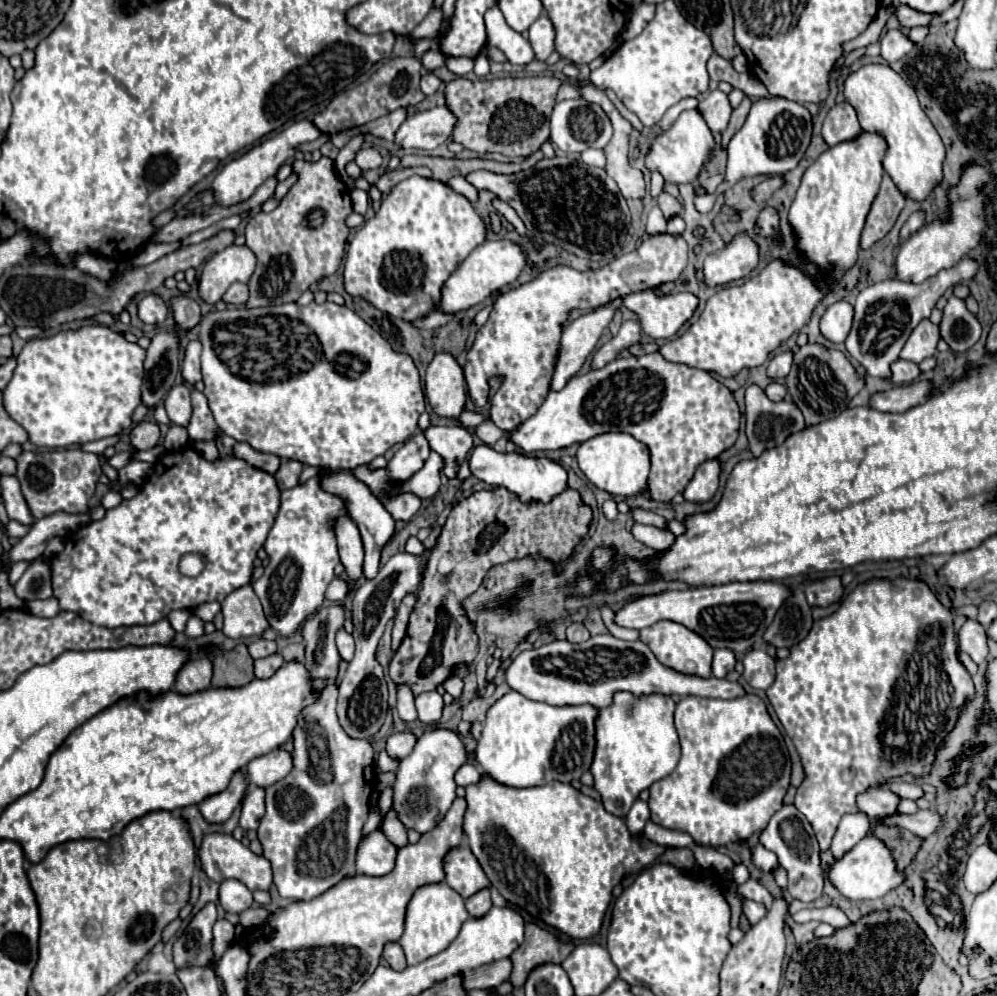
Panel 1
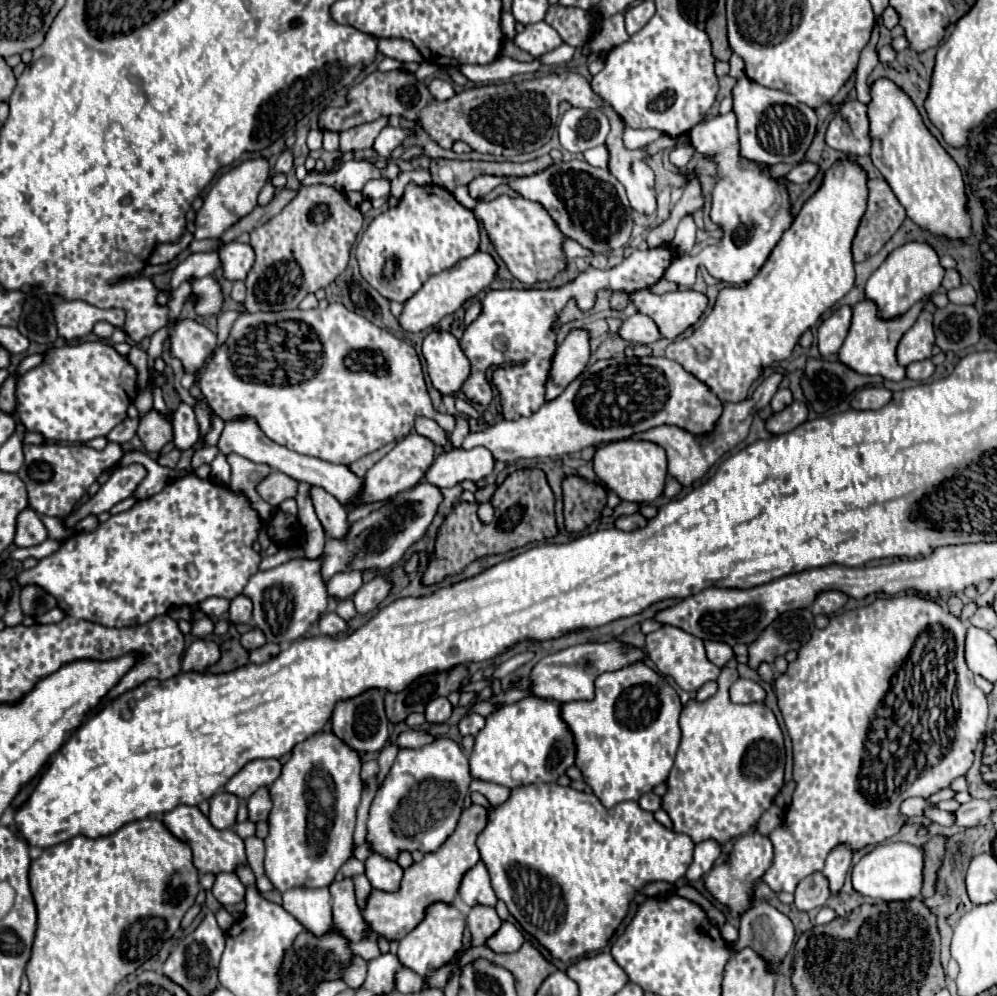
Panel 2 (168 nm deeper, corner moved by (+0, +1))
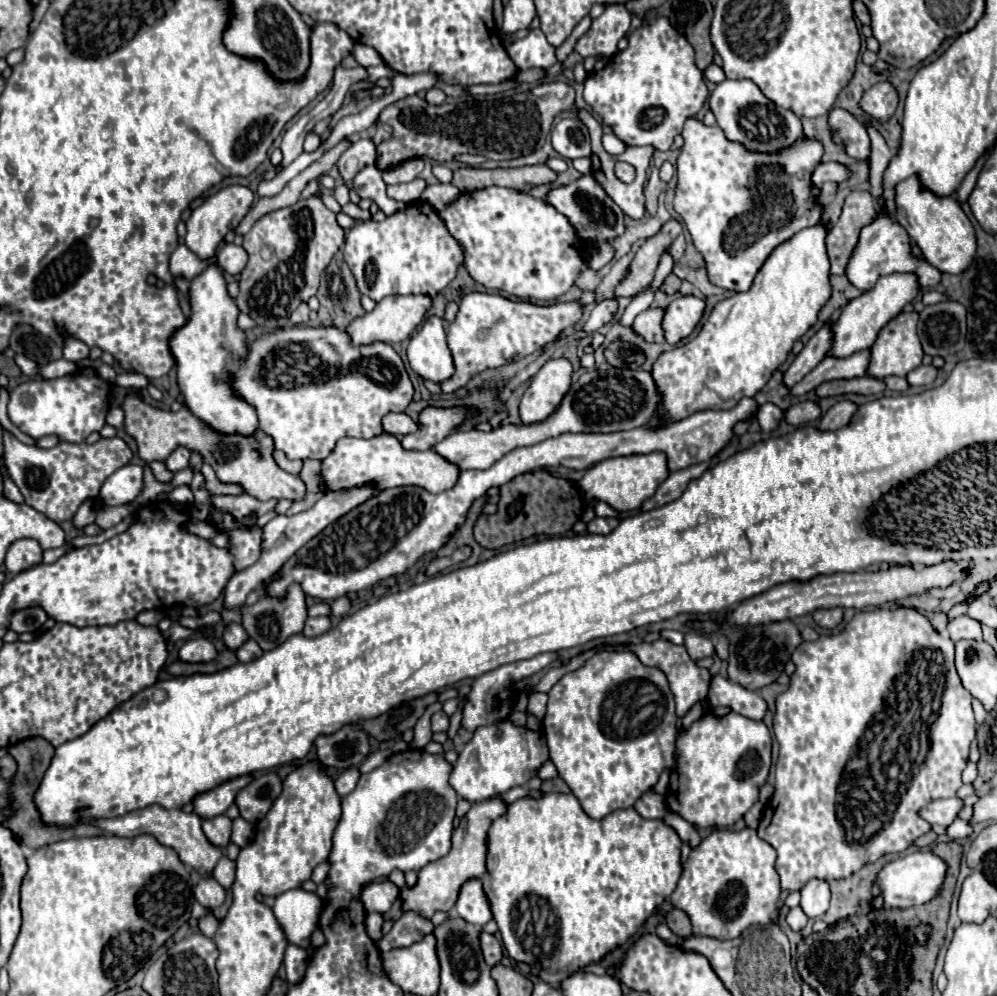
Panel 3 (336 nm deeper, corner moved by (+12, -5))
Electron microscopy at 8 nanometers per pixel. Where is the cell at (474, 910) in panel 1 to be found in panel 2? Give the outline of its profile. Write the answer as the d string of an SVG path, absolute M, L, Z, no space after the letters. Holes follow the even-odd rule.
M474 905L468 913L468 929L472 933L474 945L484 943L492 933L498 931L500 927L500 917L494 907L484 907L484 905Z

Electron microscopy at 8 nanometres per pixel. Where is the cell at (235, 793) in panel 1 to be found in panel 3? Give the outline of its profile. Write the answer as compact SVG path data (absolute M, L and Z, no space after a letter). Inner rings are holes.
M218 815L214 819L206 819L202 821L202 829L204 835L208 837L208 841L216 847L226 849L230 843L230 833L232 833L232 821L226 815Z

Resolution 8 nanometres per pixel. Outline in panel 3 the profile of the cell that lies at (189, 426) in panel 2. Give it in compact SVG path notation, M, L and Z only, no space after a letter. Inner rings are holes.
M178 447L168 459L166 459L166 469L176 473L176 471L182 471L188 467L188 459L190 459L190 451L184 449L184 447Z

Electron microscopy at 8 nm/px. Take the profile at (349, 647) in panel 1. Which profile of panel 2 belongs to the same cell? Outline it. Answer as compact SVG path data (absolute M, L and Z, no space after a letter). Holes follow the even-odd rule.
M336 613L322 615L322 619L318 623L318 629L320 629L322 635L342 635L342 633L350 631L348 623L342 617L338 617Z

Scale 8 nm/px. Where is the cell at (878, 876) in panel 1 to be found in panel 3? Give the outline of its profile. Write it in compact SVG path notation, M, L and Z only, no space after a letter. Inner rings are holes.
M916 851L908 853L900 859L894 859L884 865L884 869L878 875L876 889L884 893L884 905L896 907L896 909L908 909L914 905L928 903L932 897L936 897L944 885L948 865L942 857L934 855L932 851Z

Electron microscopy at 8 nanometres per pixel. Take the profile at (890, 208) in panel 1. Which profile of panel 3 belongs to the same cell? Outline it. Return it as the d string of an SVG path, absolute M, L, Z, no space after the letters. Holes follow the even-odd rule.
M852 191L846 197L842 215L836 227L826 237L826 249L830 259L830 275L842 275L846 263L858 243L860 229L876 217L876 205L868 191Z

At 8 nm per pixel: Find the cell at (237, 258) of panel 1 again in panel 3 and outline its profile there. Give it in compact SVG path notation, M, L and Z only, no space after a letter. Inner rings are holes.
M226 243L218 253L218 265L230 275L238 275L246 267L246 261L248 261L248 253L234 243Z

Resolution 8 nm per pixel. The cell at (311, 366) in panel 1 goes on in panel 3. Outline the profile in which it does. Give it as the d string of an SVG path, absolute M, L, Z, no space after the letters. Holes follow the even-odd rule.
M322 325L320 327L288 327L288 329L274 331L274 333L264 333L256 341L250 341L250 353L248 353L242 369L234 377L234 391L242 399L246 399L250 405L256 407L258 419L260 419L260 429L274 439L276 449L284 451L288 459L318 459L318 461L322 461L334 449L336 441L342 437L370 439L374 435L380 435L382 433L382 417L390 411L402 413L414 395L414 389L412 389L412 383L410 383L408 373L404 369L404 363L402 363L400 355L388 343L372 343L372 345L356 347L356 345L352 345L348 333L340 331L338 327L322 327Z

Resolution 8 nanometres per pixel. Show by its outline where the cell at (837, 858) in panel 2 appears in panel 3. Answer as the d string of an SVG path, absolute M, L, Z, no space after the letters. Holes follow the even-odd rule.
M812 879L806 883L806 887L800 891L800 909L810 917L810 919L820 919L828 911L830 903L830 889L826 881Z

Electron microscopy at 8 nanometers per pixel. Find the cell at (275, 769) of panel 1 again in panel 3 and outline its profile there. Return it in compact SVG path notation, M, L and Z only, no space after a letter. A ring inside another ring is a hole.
M236 777L226 781L224 785L218 785L216 789L210 789L206 793L200 793L194 797L194 813L202 819L212 819L216 815L226 813L226 809L234 803L236 793L250 783L250 777Z

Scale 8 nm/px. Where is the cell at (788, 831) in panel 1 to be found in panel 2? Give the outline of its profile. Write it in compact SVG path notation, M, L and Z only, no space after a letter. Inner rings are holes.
M814 871L812 875L804 877L798 883L798 887L794 891L794 905L800 911L810 911L810 909L822 907L828 897L830 897L828 879L824 879L822 871Z

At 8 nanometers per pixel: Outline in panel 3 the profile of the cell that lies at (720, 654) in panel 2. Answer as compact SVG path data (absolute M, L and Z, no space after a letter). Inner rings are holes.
M690 631L684 635L684 647L694 661L702 657L710 657L714 653L714 645L710 637L704 633L696 633L696 631Z

